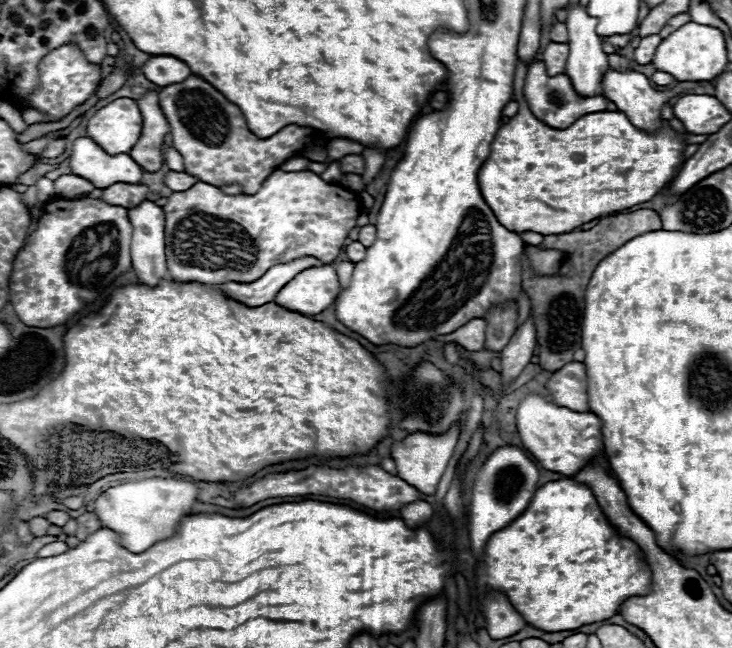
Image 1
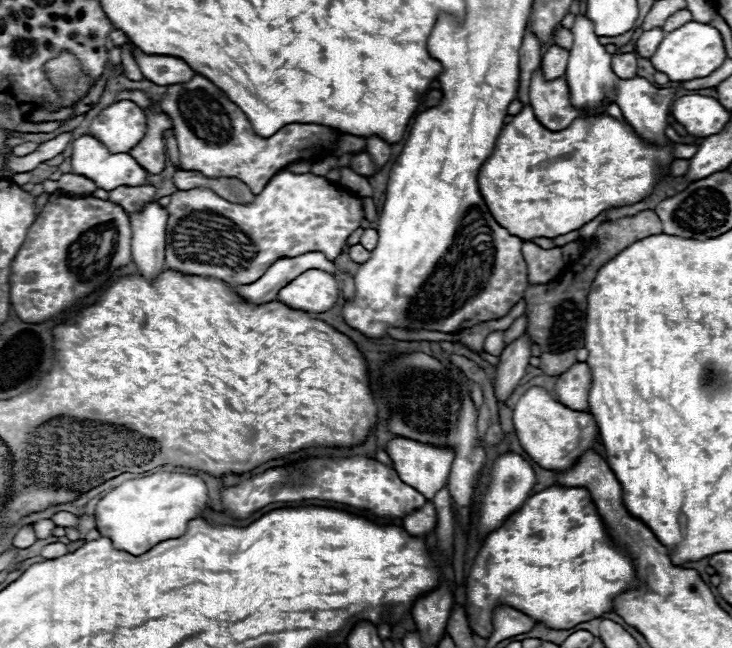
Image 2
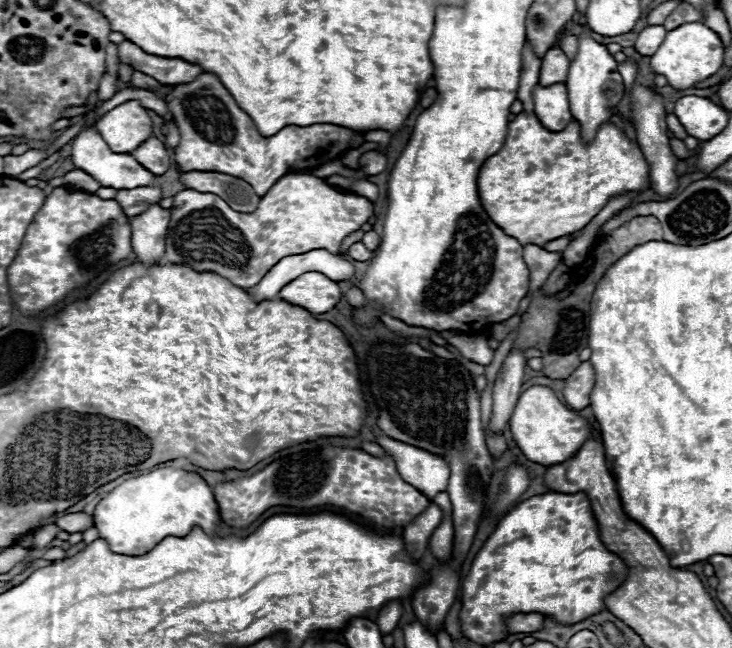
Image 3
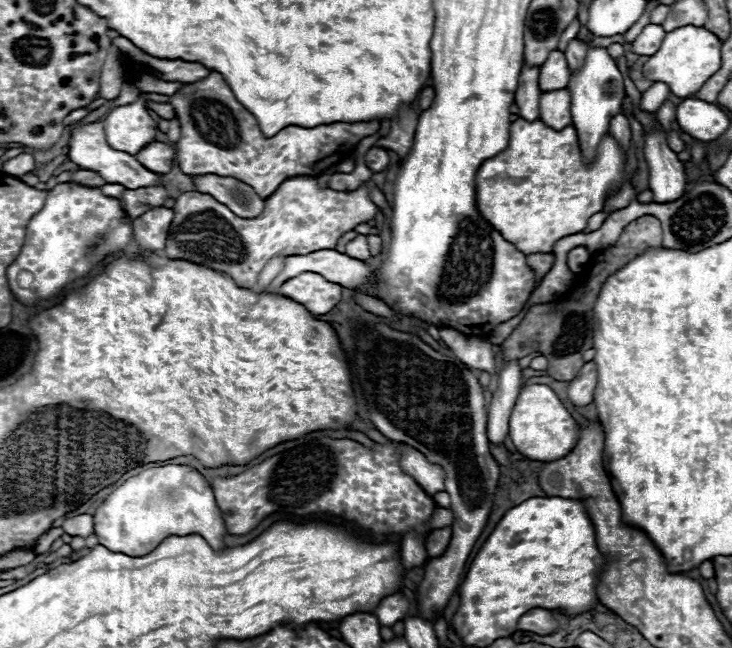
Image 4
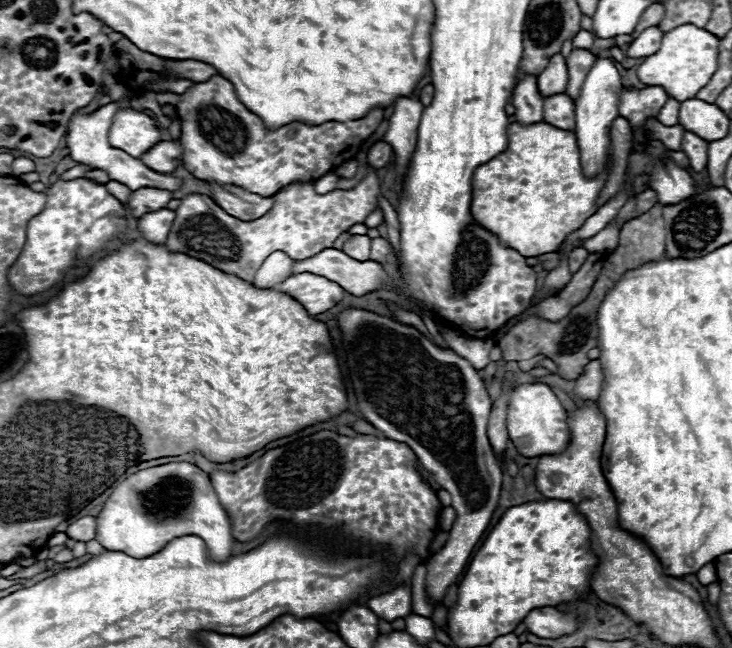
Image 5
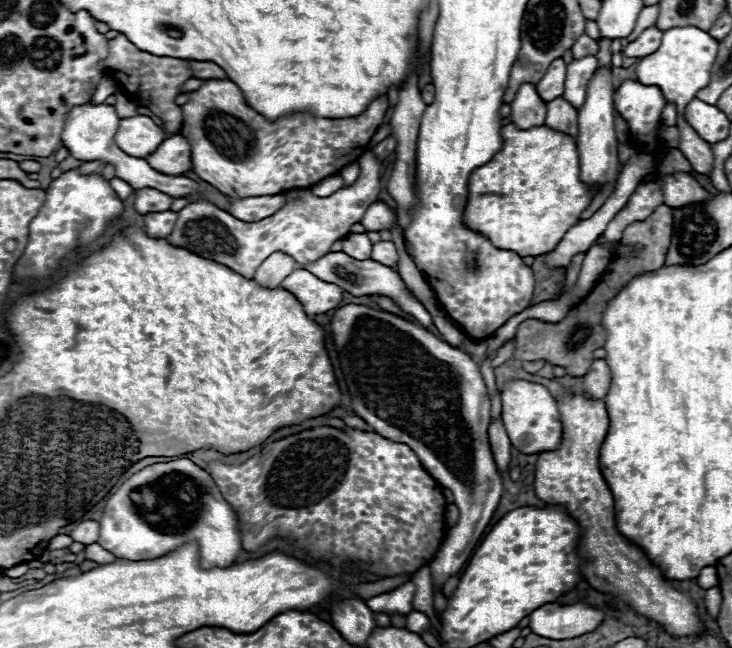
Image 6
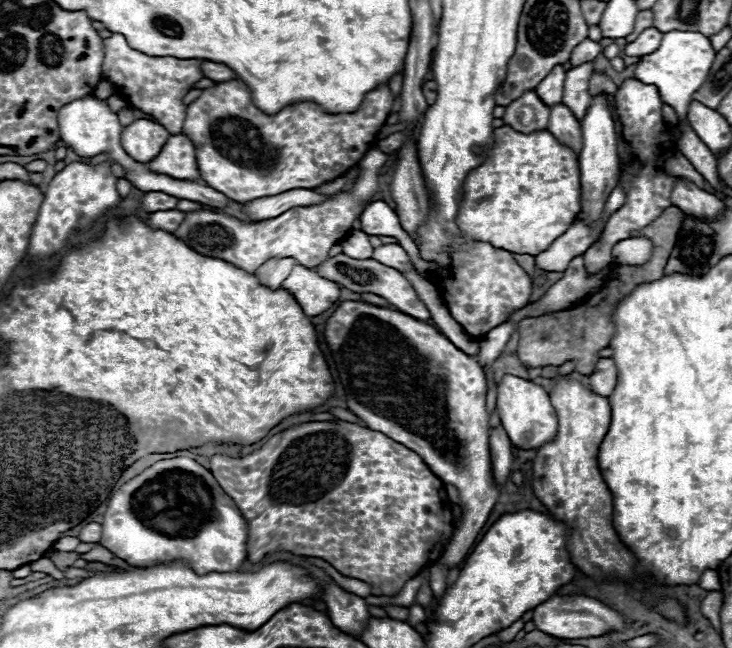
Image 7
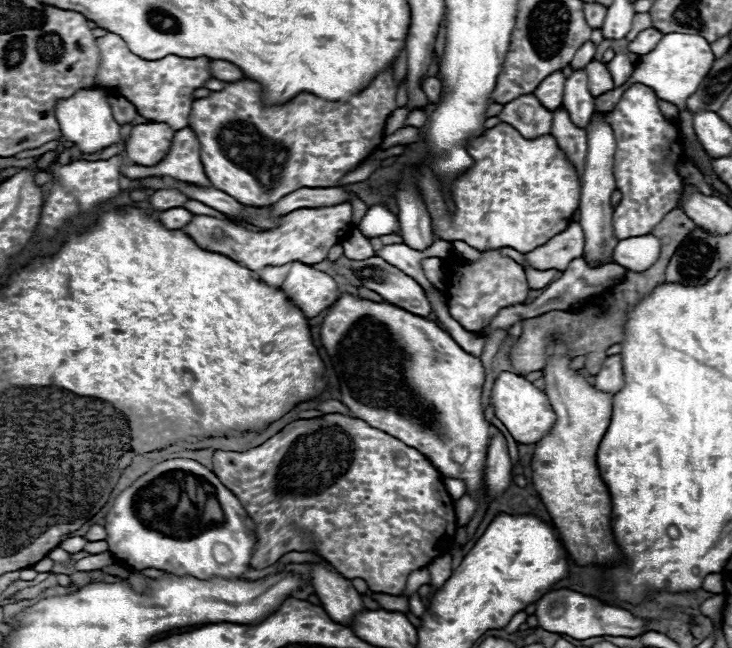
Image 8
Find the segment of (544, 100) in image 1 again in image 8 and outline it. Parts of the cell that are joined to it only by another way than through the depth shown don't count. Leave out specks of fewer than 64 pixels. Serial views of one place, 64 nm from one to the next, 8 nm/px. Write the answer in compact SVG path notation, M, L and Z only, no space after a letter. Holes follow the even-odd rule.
M558 108L554 110L550 134L558 140L560 148L568 154L570 162L576 166L578 176L582 176L582 166L586 156L586 132L570 120L570 114L564 108Z

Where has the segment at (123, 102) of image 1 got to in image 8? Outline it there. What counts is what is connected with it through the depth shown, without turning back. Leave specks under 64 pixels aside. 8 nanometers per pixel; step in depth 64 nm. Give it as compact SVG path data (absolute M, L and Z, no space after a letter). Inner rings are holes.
M144 122L132 126L132 132L126 140L126 158L134 164L154 166L160 162L174 138L174 130L162 122Z

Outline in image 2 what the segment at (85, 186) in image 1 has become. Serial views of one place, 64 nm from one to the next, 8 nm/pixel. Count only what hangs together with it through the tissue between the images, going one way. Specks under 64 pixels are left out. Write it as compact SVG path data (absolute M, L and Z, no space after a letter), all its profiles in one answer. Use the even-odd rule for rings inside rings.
M62 174L58 180L58 190L66 196L88 196L96 190L96 184L80 174Z

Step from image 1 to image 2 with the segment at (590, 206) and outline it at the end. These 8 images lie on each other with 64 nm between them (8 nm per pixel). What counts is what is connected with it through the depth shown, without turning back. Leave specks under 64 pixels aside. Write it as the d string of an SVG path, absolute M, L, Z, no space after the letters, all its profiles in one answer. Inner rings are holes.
M522 106L522 110L502 128L492 156L482 164L478 186L488 210L500 226L510 230L510 234L520 236L522 240L532 240L536 236L554 238L582 228L608 208L630 206L644 200L652 194L672 162L672 142L662 146L644 142L630 124L610 114L576 118L566 130L554 132L536 120L530 106Z

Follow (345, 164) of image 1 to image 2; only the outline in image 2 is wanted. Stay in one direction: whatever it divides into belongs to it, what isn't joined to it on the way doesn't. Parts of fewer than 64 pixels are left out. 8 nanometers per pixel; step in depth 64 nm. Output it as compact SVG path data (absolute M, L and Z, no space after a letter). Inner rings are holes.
M356 154L356 156L352 156L350 158L350 166L348 166L350 170L354 170L356 174L360 174L360 176L372 176L374 174L374 166L372 166L372 160L370 160L370 156L368 154Z

